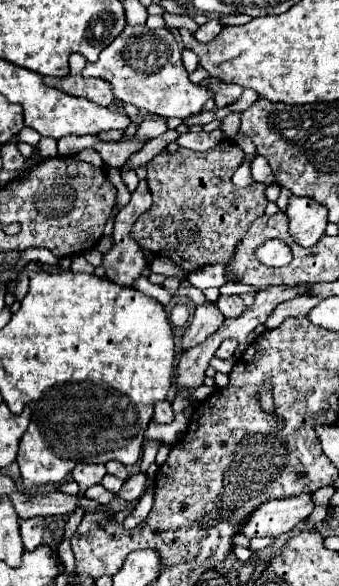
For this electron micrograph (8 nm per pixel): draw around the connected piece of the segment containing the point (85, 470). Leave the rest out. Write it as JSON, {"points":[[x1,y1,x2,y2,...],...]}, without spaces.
{"points":[[77,464,77,468,73,468,73,480,79,484,78,495,84,496,89,486,101,484,105,474,107,474,105,464]]}

